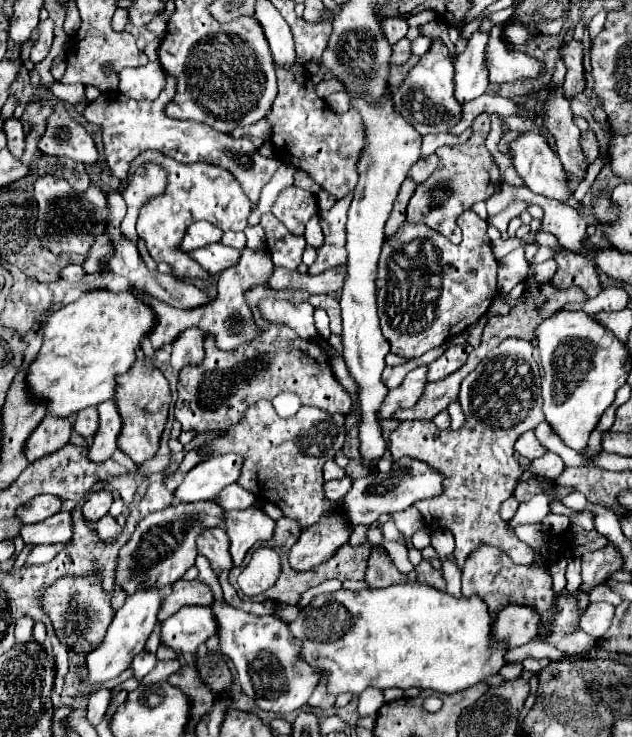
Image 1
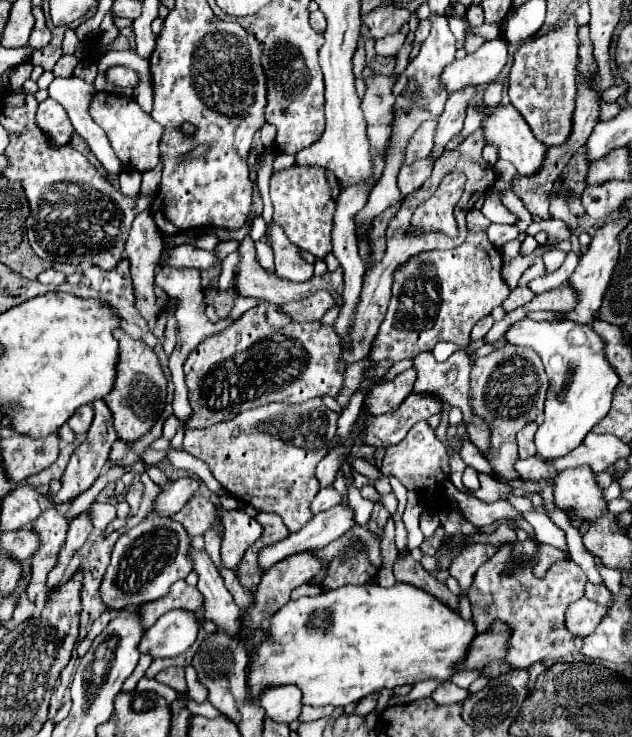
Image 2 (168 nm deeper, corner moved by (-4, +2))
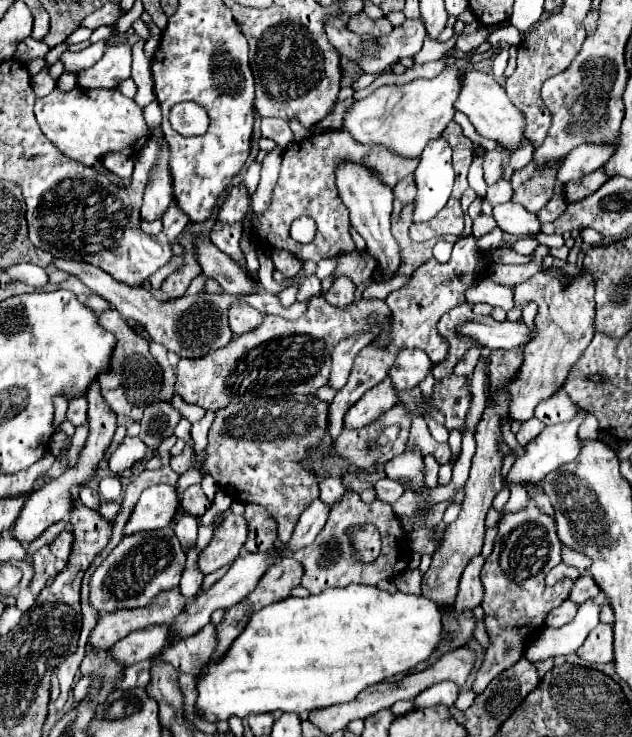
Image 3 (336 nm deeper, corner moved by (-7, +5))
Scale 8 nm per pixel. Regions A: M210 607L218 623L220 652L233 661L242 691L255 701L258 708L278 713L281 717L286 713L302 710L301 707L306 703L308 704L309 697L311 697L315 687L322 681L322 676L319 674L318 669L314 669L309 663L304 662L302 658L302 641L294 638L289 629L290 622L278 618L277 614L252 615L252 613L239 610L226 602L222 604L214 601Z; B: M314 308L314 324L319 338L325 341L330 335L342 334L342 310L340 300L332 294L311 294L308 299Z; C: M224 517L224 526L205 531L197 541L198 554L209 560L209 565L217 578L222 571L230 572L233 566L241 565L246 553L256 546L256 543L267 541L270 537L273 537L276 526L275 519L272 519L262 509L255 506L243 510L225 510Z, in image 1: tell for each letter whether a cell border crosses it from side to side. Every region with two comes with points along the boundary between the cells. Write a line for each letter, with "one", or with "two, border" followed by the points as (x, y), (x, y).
A: one
B: two, border (314, 308), (317, 306), (321, 307), (325, 311), (329, 319), (328, 328), (333, 334)
C: two, border (224, 526), (225, 534), (229, 541), (228, 551), (234, 565)

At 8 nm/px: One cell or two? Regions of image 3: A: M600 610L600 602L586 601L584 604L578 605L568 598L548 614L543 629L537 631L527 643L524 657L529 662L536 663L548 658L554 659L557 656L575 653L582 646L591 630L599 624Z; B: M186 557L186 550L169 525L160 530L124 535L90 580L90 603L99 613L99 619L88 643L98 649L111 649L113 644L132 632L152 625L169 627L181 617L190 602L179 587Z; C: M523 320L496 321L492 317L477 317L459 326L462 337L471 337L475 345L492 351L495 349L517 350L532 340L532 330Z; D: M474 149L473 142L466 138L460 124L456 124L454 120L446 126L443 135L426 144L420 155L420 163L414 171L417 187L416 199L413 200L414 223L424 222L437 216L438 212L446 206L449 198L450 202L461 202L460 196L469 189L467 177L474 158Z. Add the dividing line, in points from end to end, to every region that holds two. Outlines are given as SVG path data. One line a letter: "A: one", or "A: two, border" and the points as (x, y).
A: two, border (580, 605), (574, 617), (568, 623), (560, 627), (544, 626)
B: two, border (178, 587), (172, 586), (169, 589), (163, 589), (143, 606), (116, 609), (99, 615)
C: one
D: two, border (443, 134), (452, 152), (451, 161), (454, 182), (450, 197)

